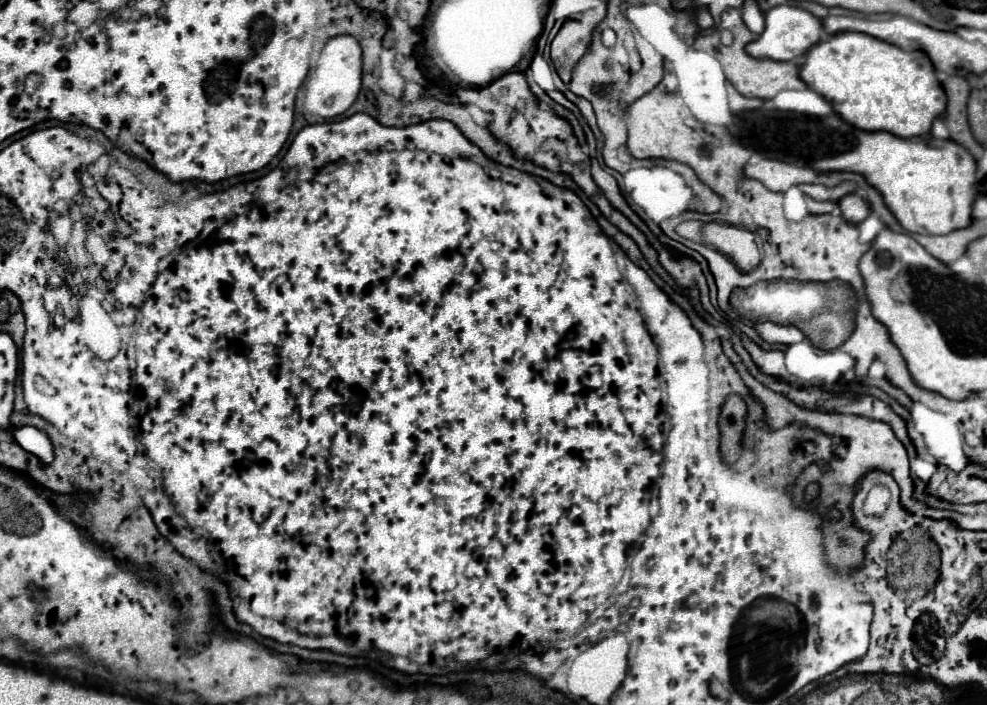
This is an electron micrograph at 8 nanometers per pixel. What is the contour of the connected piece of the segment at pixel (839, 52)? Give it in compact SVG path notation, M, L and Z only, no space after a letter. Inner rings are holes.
M837 32L823 42L813 44L805 52L805 62L799 68L799 78L827 102L833 104L833 110L851 126L867 132L891 132L901 138L925 136L931 130L931 122L945 112L945 92L935 76L935 68L917 50L903 50L895 44L883 42L863 32Z

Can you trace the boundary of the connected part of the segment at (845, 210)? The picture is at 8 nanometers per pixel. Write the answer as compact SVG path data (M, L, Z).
M847 194L845 198L841 198L839 208L841 208L841 216L849 224L859 224L859 222L863 222L869 216L867 202L861 196L857 196L857 194Z

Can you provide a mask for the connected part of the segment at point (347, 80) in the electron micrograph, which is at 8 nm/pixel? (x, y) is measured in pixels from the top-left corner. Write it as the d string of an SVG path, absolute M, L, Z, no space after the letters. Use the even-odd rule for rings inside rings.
M349 36L331 38L321 50L315 72L305 82L305 108L315 116L335 118L355 102L359 90L361 90L361 46L357 46L357 40Z

